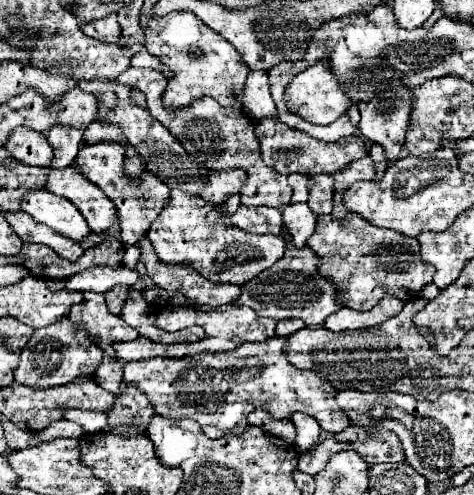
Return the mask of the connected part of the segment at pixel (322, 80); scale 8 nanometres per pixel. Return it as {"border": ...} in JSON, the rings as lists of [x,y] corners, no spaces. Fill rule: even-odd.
{"border":[[[328,58],[318,60],[314,66],[294,76],[286,89],[285,99],[287,106],[312,124],[330,124],[338,120],[344,114],[344,110],[348,110],[352,104],[352,98],[346,94],[342,82],[336,80]]]}

